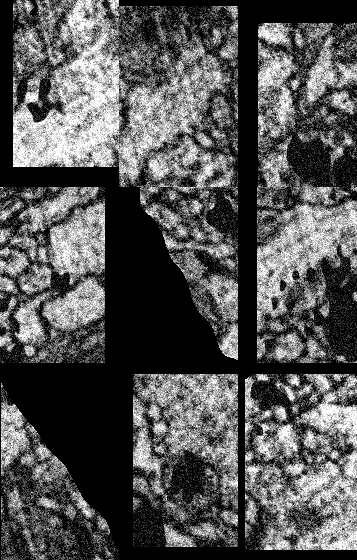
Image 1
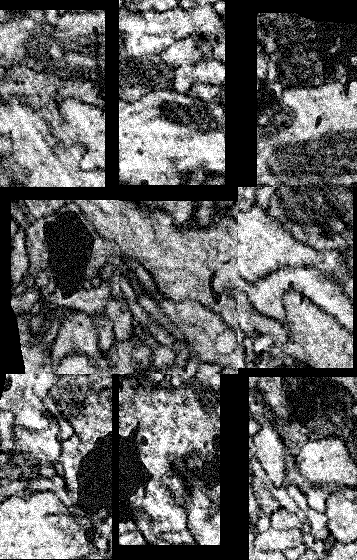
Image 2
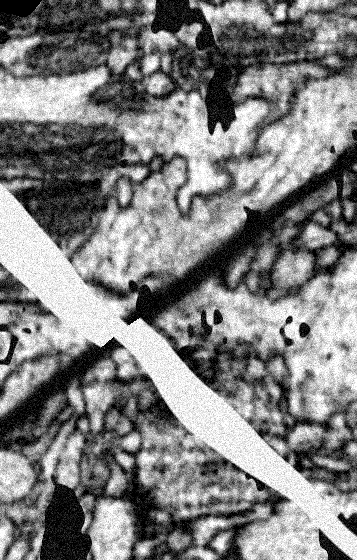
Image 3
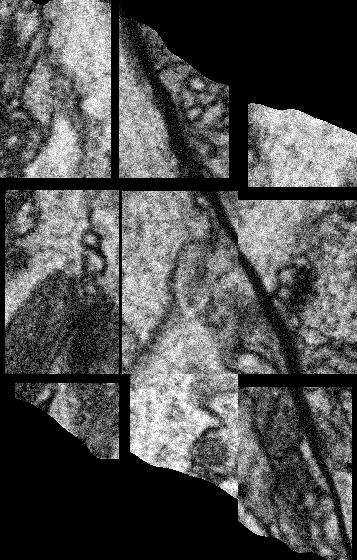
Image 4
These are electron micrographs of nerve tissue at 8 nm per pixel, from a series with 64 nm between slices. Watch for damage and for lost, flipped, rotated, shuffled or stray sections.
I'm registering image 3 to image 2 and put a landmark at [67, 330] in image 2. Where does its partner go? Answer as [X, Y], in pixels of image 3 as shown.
[299, 278]

